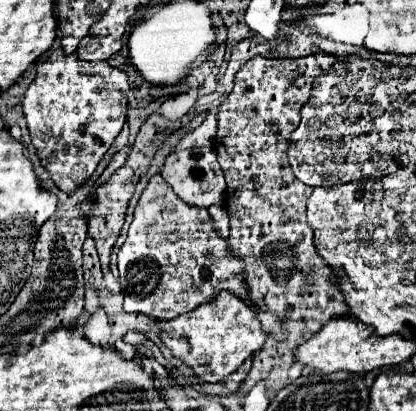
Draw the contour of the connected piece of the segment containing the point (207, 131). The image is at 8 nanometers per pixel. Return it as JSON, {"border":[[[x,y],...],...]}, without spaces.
{"border":[[[210,112],[206,116],[206,120],[200,124],[200,128],[196,128],[194,132],[186,134],[180,144],[176,146],[176,150],[184,150],[184,148],[194,148],[194,146],[210,146],[216,134],[216,114]]]}

